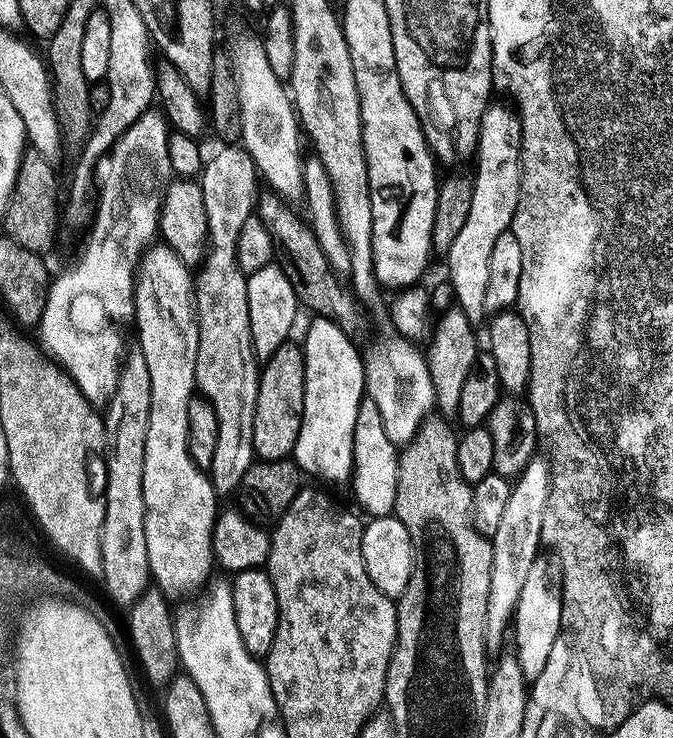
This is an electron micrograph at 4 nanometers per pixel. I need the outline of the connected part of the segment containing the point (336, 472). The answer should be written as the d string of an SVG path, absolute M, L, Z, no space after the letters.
M317 319L316 344L308 348L307 382L304 389L304 416L294 462L305 475L316 476L338 486L351 483L354 434L367 393L367 365L346 332L333 328L331 321Z

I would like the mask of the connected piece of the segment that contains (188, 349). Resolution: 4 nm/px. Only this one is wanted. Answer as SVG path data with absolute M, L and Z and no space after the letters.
M166 246L153 247L141 263L136 281L135 324L140 331L140 352L144 355L145 366L148 367L146 384L153 390L143 474L148 570L155 587L165 596L188 596L209 583L208 575L212 568L214 569L212 532L216 529L218 497L209 473L198 467L190 454L190 402L198 392L196 371L200 345L200 317L196 310L194 276L178 258L178 254L174 254L174 250Z

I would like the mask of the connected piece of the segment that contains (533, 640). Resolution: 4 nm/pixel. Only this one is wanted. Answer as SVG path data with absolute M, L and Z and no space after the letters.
M538 559L530 569L526 587L522 589L522 598L518 598L514 621L514 636L516 632L514 655L521 664L528 682L542 678L542 673L550 663L550 654L554 654L554 646L561 643L560 632L564 631L564 576L555 559Z

